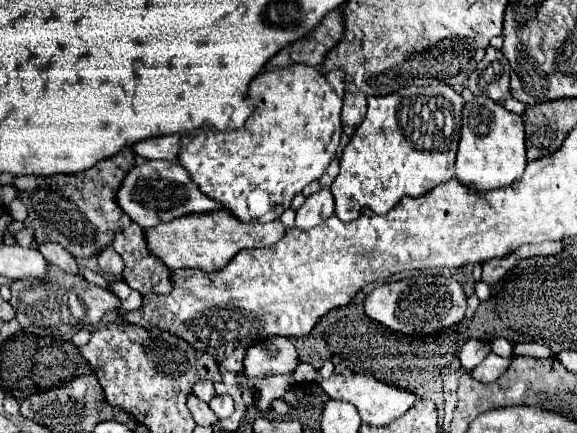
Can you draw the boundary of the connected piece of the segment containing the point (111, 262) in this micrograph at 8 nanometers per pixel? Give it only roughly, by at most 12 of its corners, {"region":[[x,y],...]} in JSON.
{"region":[[112,247],[98,255],[106,277],[118,277],[124,269],[122,257]]}

